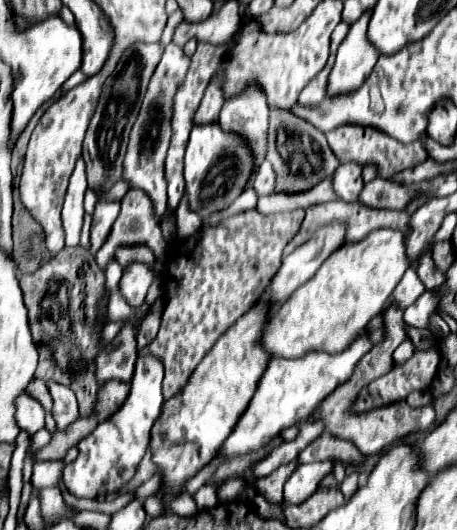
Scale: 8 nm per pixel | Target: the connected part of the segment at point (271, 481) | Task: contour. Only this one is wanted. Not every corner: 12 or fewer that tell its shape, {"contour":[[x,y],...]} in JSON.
{"contour":[[298,460],[280,466],[270,476],[258,480],[270,502],[282,502],[284,482]]}

